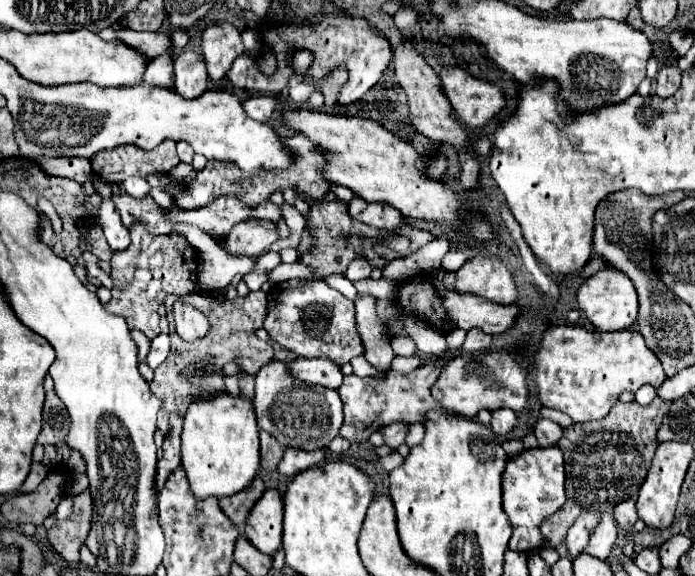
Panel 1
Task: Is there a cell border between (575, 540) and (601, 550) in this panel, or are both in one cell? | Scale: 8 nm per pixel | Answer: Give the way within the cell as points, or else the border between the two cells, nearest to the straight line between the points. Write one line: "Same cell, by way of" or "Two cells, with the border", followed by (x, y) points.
Two cells, with the border (583, 552), (583, 548), (586, 547), (586, 545), (590, 542), (591, 532), (601, 523), (601, 512)

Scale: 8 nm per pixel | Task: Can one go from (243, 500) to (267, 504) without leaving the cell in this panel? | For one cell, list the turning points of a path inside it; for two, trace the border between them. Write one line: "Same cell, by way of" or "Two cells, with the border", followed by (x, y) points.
Two cells, with the border (242, 527), (245, 525), (250, 509), (254, 506), (254, 503), (258, 501), (258, 499), (262, 496), (262, 493), (267, 488)

